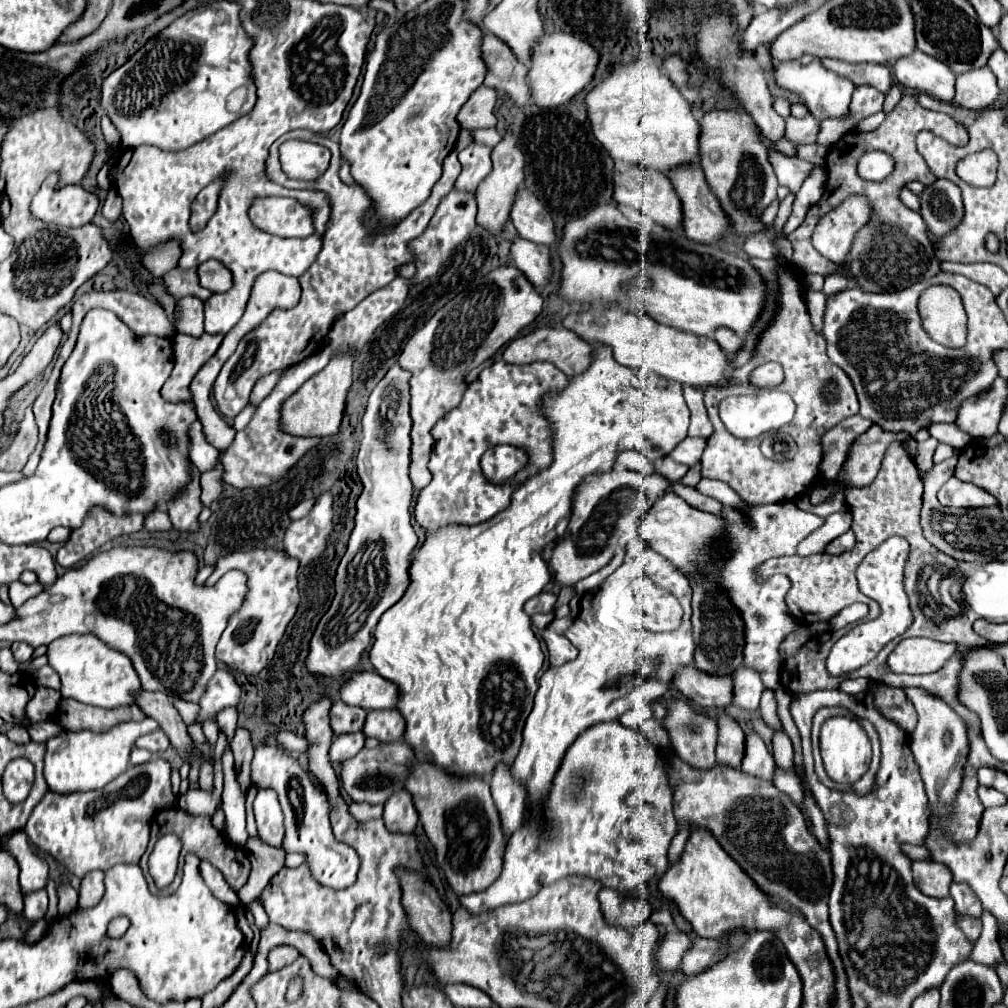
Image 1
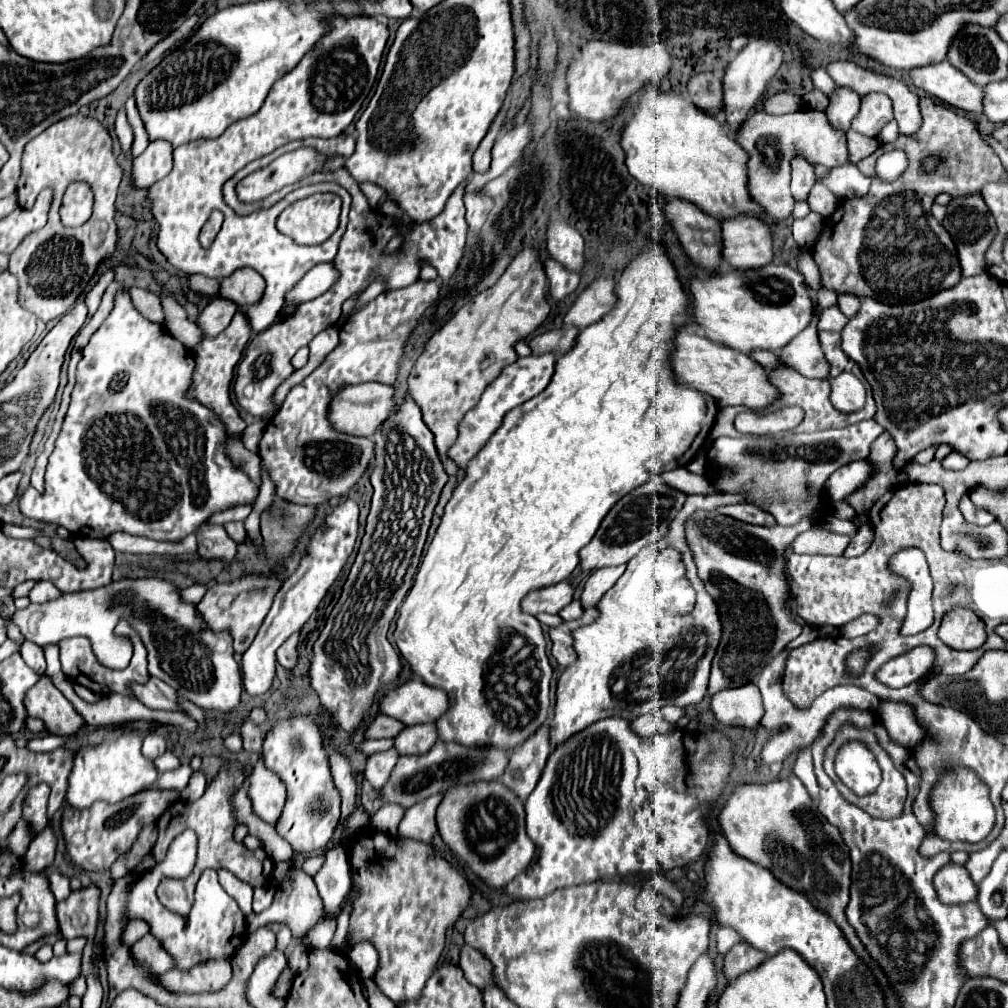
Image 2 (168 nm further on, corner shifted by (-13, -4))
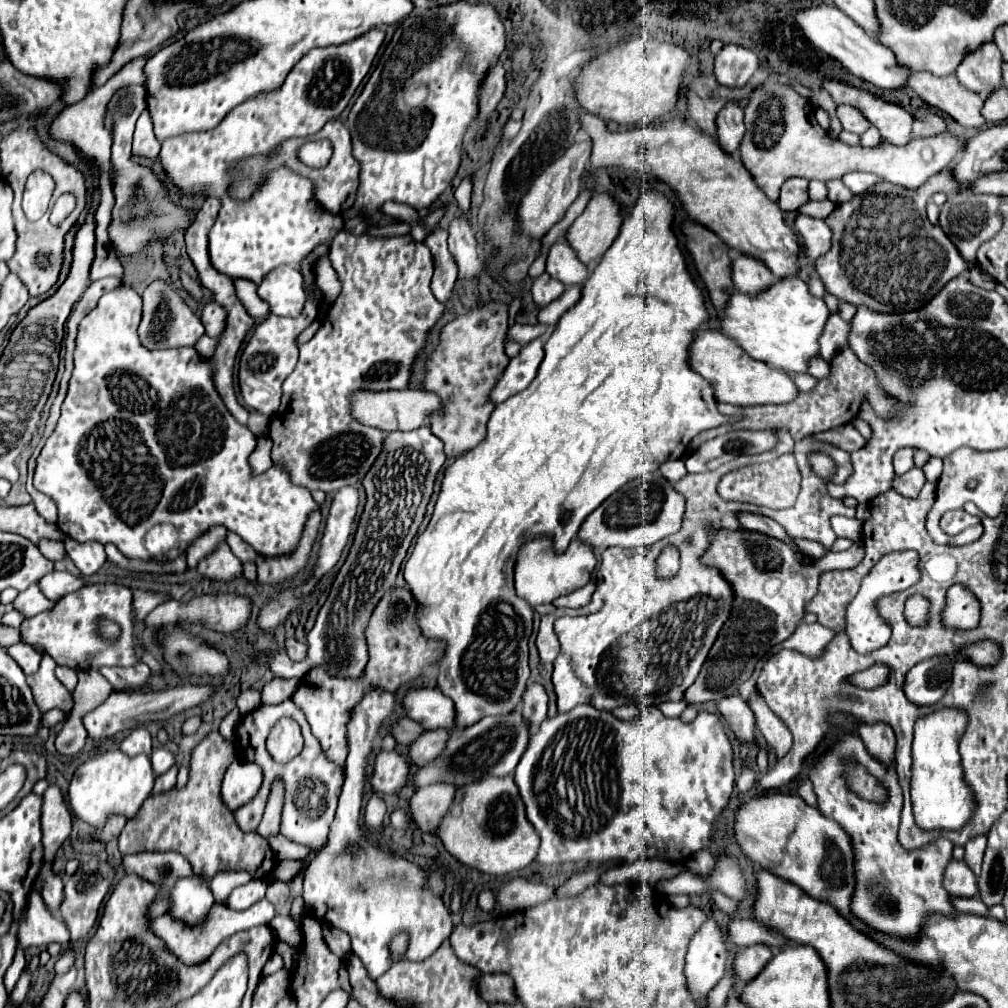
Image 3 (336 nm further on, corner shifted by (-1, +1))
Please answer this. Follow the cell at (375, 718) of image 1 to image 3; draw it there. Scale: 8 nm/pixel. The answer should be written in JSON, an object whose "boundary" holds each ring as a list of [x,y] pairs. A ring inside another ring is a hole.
{"boundary":[[[424,729],[422,737],[418,737],[418,741],[414,741],[414,745],[408,747],[410,763],[424,765],[430,759],[436,759],[444,749],[446,739],[448,739],[446,729]]]}

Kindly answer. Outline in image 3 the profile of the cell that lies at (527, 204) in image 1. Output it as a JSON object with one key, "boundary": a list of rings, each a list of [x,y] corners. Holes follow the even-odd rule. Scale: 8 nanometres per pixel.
{"boundary":[[[562,239],[550,247],[550,255],[546,261],[546,271],[550,277],[562,281],[564,285],[578,285],[588,279],[588,267],[576,257],[572,245]]]}

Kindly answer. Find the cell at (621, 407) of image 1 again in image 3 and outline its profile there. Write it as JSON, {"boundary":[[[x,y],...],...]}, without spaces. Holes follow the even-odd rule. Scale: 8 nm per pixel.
{"boundary":[[[642,193],[640,201],[636,203],[632,217],[622,225],[620,235],[612,243],[612,247],[604,253],[602,261],[594,267],[592,275],[582,285],[582,299],[578,305],[574,305],[570,311],[564,313],[564,317],[558,321],[554,333],[548,337],[544,345],[544,361],[540,363],[536,379],[522,391],[506,399],[504,403],[496,405],[488,419],[488,435],[486,439],[468,451],[466,455],[460,455],[444,473],[442,479],[442,491],[436,501],[434,515],[426,527],[426,531],[416,539],[412,557],[404,565],[404,579],[406,585],[418,601],[418,613],[416,621],[420,627],[422,637],[432,641],[444,641],[446,649],[442,659],[436,663],[440,669],[438,675],[438,689],[454,701],[456,717],[454,717],[454,729],[468,727],[478,723],[482,717],[488,715],[506,715],[512,711],[522,709],[522,693],[526,691],[528,679],[530,679],[530,665],[528,665],[528,637],[532,635],[532,607],[522,601],[514,591],[514,565],[518,559],[520,549],[536,537],[548,537],[552,541],[554,553],[564,553],[570,541],[576,537],[580,525],[584,519],[598,507],[602,501],[606,501],[612,493],[616,493],[622,485],[626,485],[632,479],[638,479],[646,473],[658,471],[658,467],[676,455],[682,441],[686,437],[694,437],[704,429],[722,425],[722,415],[716,409],[716,399],[712,393],[712,387],[708,381],[704,381],[700,375],[690,373],[688,367],[688,345],[692,341],[694,331],[708,321],[708,313],[704,307],[702,291],[694,285],[690,273],[686,271],[684,255],[678,247],[678,241],[670,229],[672,223],[672,205],[658,193]]]}

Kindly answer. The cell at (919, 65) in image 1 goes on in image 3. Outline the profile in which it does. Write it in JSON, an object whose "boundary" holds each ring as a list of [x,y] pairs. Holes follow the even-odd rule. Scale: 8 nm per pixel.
{"boundary":[[[916,71],[916,73],[910,73],[908,85],[918,93],[922,101],[948,113],[960,125],[966,125],[966,127],[984,125],[984,117],[980,115],[984,99],[978,93],[960,85],[956,75],[934,77],[932,73]]]}

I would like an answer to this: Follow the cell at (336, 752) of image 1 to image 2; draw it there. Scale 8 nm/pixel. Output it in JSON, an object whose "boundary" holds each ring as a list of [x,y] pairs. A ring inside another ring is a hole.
{"boundary":[[[394,748],[368,756],[368,764],[364,768],[364,776],[374,786],[374,790],[382,790],[386,786],[386,782],[390,778],[390,772],[394,770],[394,766],[398,762],[398,756],[400,754]]]}

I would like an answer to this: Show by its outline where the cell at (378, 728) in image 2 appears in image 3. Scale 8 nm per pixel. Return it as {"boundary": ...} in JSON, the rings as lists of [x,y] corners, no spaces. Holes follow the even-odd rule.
{"boundary":[[[406,717],[396,719],[390,725],[390,735],[396,739],[398,745],[404,745],[404,747],[408,747],[420,735],[420,731],[422,731],[422,727],[416,721],[406,719]]]}

